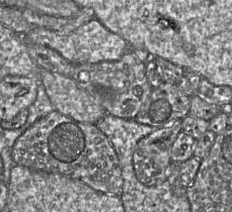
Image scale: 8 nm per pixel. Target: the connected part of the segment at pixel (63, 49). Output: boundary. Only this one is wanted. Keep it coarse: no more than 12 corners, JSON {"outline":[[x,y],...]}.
{"outline":[[97,18],[68,34],[35,27],[27,43],[74,65],[117,61],[130,49]]}

